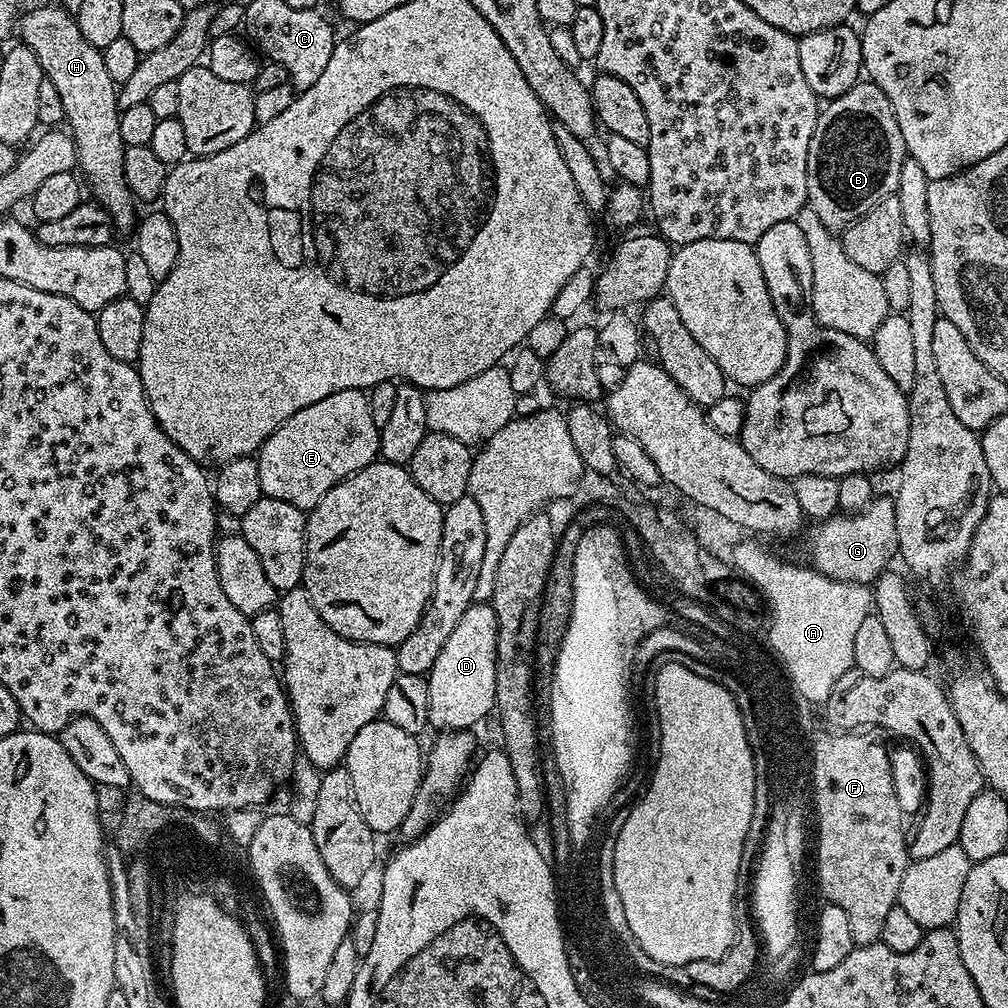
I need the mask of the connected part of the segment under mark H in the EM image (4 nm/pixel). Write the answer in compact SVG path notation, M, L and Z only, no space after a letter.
M59 3L40 4L37 8L31 8L29 7L18 21L18 36L20 32L19 39L37 55L45 77L54 84L58 94L61 95L66 128L76 144L76 162L79 171L86 177L87 187L88 184L92 187L92 192L96 195L93 196L95 203L102 205L112 215L113 225L117 229L135 229L138 216L132 213L134 197L132 191L126 186L124 177L125 146L122 142L122 134L118 134L118 122L122 111L116 102L118 86L110 78L110 74L106 74L104 53L101 49L90 46L90 42L86 42L86 38L82 38L82 30L78 30L75 15L67 8L61 8Z

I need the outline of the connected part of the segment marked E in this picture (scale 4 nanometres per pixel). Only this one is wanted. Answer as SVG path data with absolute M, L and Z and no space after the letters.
M359 388L338 390L330 394L330 398L322 398L322 402L314 402L314 406L298 410L298 414L286 418L286 422L282 422L278 430L274 430L270 438L266 438L256 456L258 478L262 478L263 495L278 498L282 502L290 502L290 506L311 510L339 480L353 476L367 464L373 463L379 454L380 429L374 426L374 418L370 418L367 391Z

